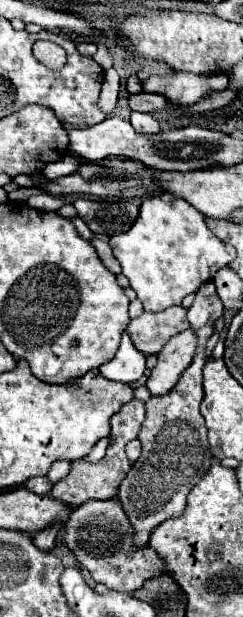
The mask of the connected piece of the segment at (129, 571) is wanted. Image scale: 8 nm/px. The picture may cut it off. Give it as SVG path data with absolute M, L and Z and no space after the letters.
M117 498L113 500L93 500L81 504L71 512L69 522L65 524L65 544L77 556L83 568L87 568L95 582L105 584L109 590L133 592L141 588L147 578L155 578L163 572L161 560L149 546L133 550L133 532L131 524L125 518L125 512Z

